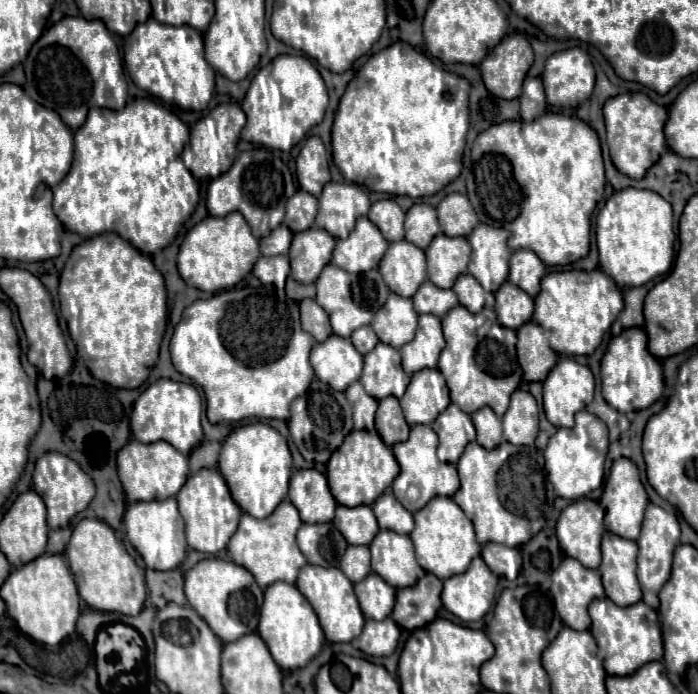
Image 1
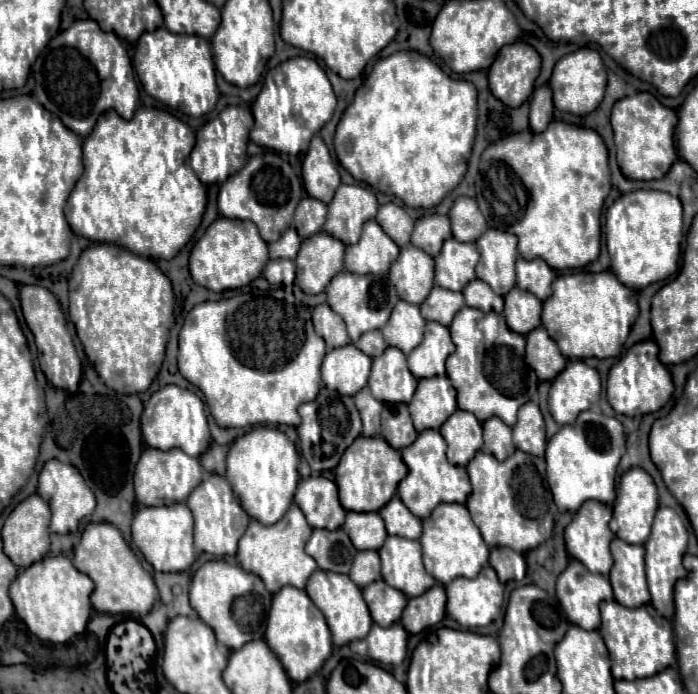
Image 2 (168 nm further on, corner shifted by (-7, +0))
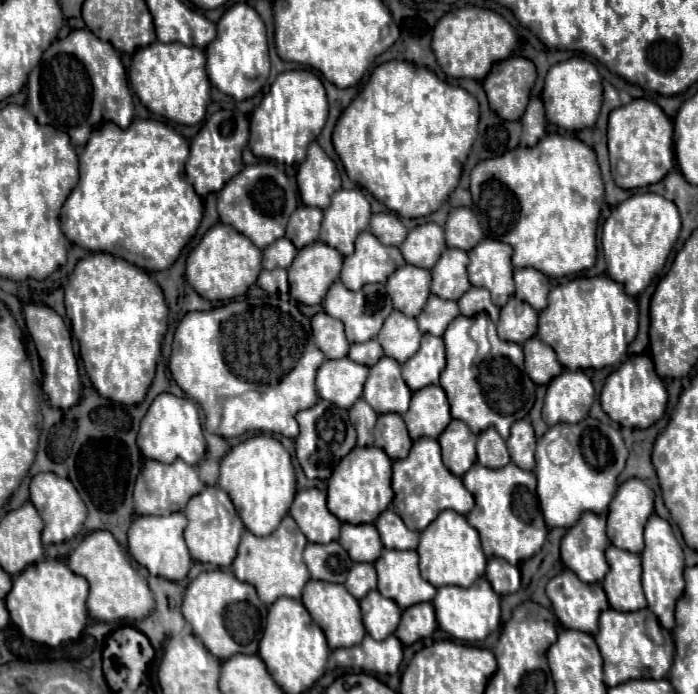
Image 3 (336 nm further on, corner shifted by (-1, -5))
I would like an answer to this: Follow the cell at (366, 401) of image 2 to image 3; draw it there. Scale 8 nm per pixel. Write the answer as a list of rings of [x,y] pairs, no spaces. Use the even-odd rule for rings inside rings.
[[[358,398],[358,402],[350,408],[350,422],[354,422],[354,428],[358,430],[358,446],[372,446],[374,444],[374,424],[378,414],[370,408],[370,404],[364,398]]]

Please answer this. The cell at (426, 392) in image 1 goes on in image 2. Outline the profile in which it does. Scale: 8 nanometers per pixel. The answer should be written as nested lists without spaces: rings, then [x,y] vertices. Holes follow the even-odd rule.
[[[448,377],[420,379],[408,409],[416,431],[440,429],[440,425],[456,411],[456,391]]]

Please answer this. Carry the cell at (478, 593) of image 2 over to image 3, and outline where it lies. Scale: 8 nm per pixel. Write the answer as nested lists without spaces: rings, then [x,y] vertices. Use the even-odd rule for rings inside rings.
[[[484,576],[478,578],[470,588],[442,586],[438,588],[438,594],[432,602],[438,614],[438,626],[456,640],[484,640],[500,624],[500,596],[492,590],[490,582]]]

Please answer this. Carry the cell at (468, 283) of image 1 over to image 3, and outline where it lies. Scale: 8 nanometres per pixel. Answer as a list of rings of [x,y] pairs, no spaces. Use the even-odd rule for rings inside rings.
[[[472,286],[460,300],[458,300],[462,316],[474,316],[478,312],[486,312],[492,321],[499,320],[500,309],[490,300],[490,292],[486,288]]]

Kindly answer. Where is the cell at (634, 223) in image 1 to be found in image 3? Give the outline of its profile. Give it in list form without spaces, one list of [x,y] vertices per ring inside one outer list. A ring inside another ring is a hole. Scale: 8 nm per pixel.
[[[654,192],[630,196],[612,209],[602,226],[602,248],[606,258],[606,274],[624,284],[626,294],[638,296],[654,276],[664,268],[680,234],[680,214],[674,202]]]

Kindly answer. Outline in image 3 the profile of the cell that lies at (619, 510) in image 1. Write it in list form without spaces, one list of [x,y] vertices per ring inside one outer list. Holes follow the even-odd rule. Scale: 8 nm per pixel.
[[[630,478],[620,484],[614,500],[610,502],[608,512],[608,528],[606,534],[610,542],[622,550],[640,554],[644,540],[644,524],[654,512],[654,492],[650,490],[650,504],[648,504],[648,486],[638,480]]]

